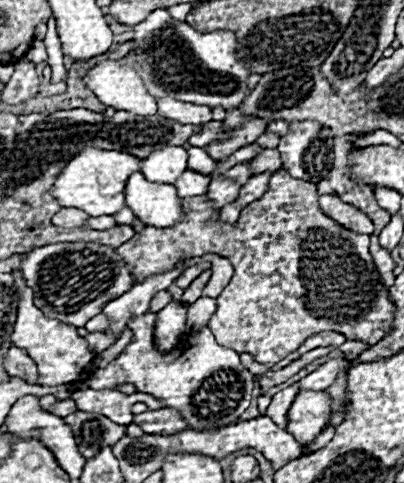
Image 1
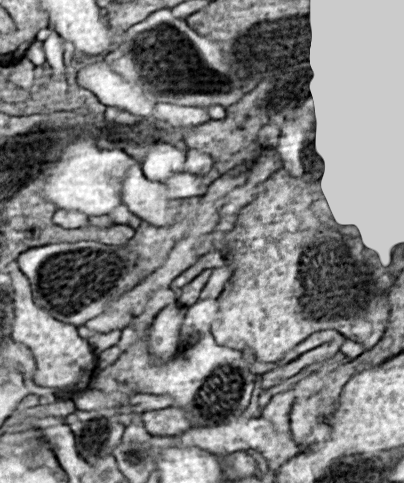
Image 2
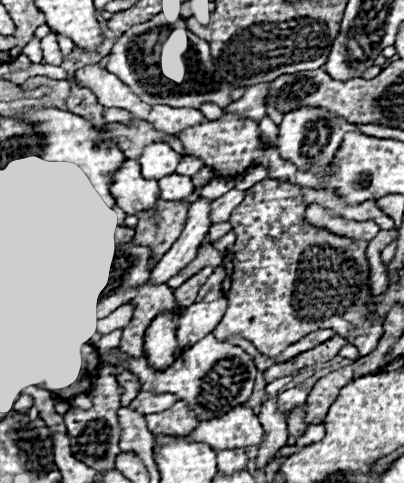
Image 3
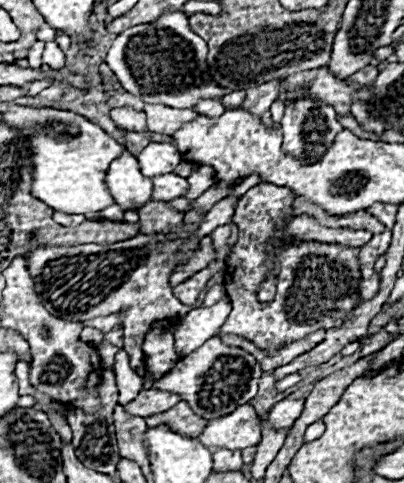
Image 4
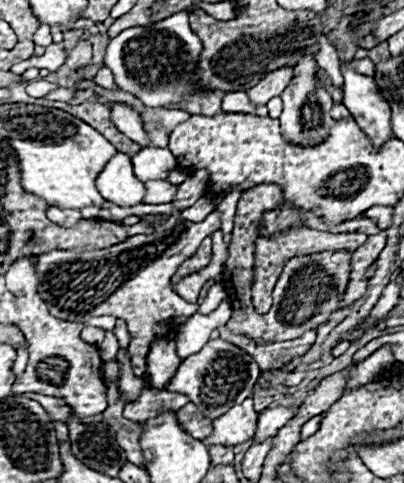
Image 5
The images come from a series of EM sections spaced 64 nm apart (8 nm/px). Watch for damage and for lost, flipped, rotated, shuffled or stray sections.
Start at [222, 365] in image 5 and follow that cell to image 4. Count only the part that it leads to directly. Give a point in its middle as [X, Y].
[215, 380]

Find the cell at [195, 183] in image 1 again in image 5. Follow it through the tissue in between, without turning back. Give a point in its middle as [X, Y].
[159, 192]

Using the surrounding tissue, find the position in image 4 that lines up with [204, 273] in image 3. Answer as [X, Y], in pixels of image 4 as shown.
[206, 274]

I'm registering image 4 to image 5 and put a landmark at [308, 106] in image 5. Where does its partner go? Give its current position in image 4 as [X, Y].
[309, 111]

